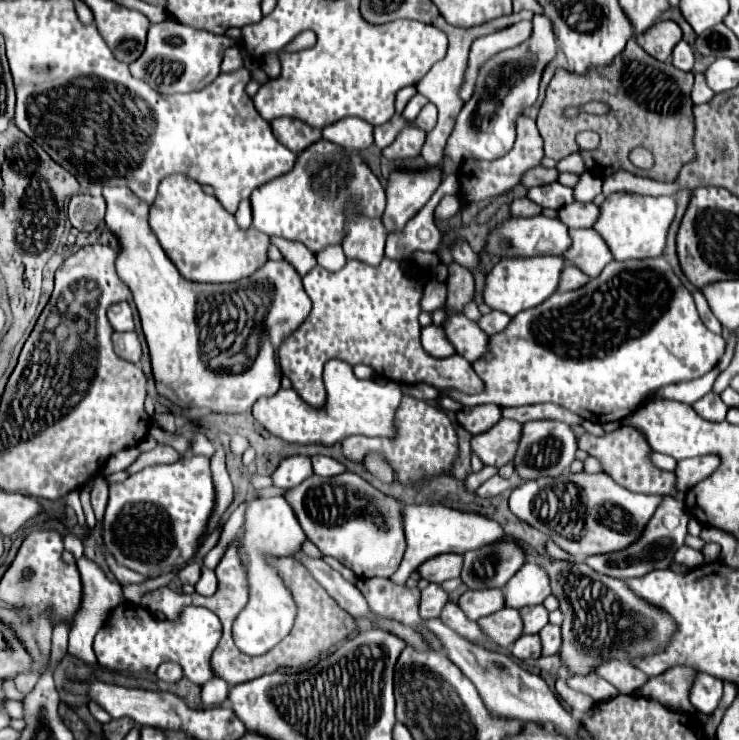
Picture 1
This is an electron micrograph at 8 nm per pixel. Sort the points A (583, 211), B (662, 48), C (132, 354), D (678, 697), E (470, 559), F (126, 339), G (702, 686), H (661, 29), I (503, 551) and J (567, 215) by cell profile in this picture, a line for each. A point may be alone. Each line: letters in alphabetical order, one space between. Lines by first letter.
A J
B H
C F
D
E I
G

